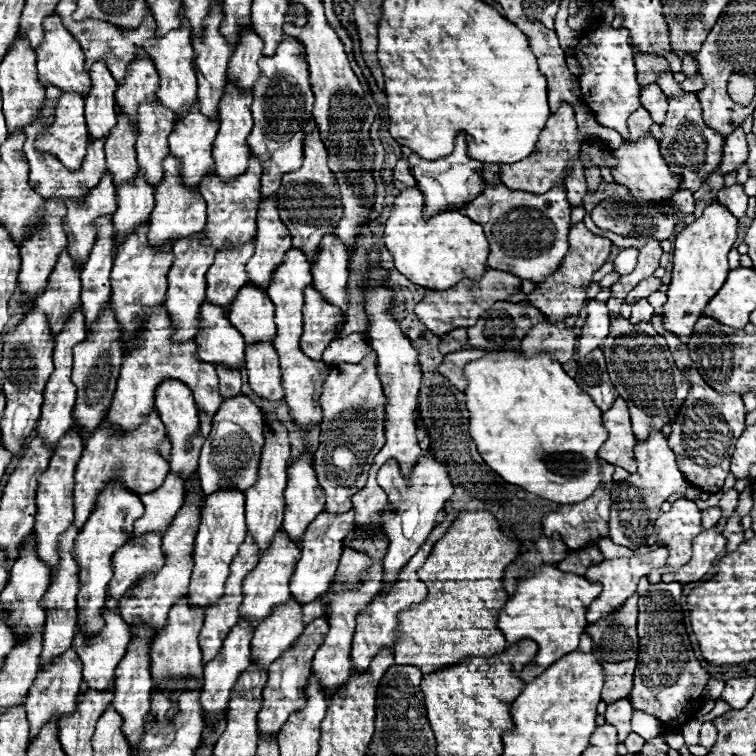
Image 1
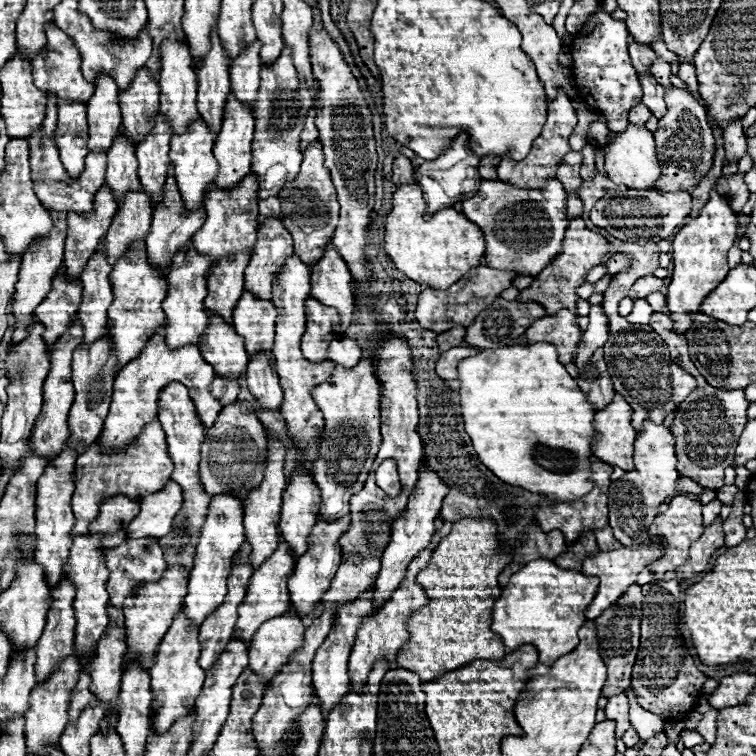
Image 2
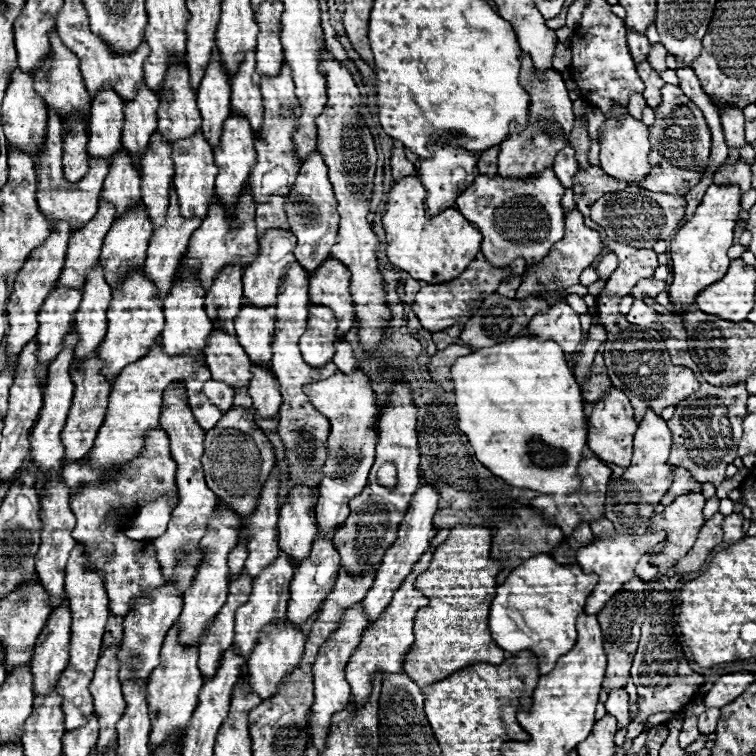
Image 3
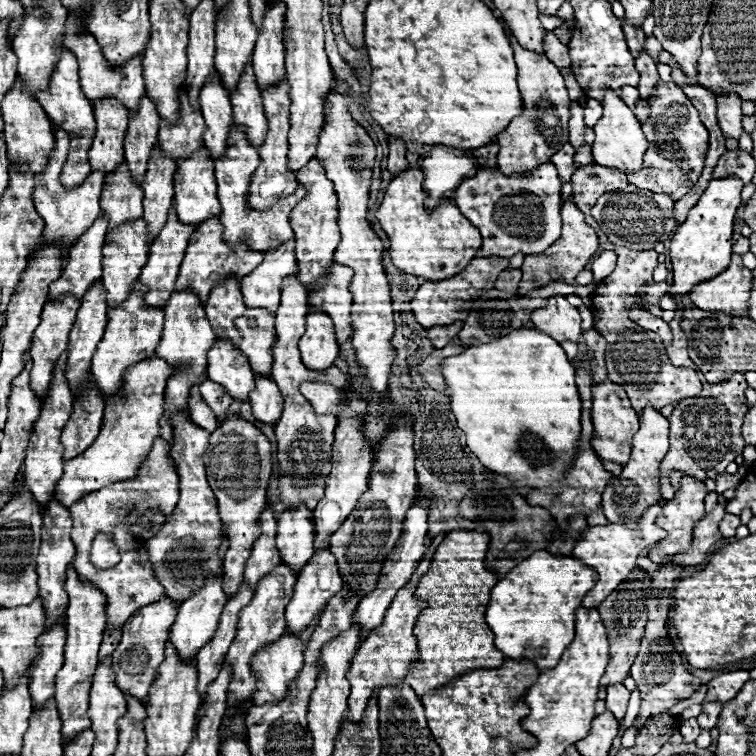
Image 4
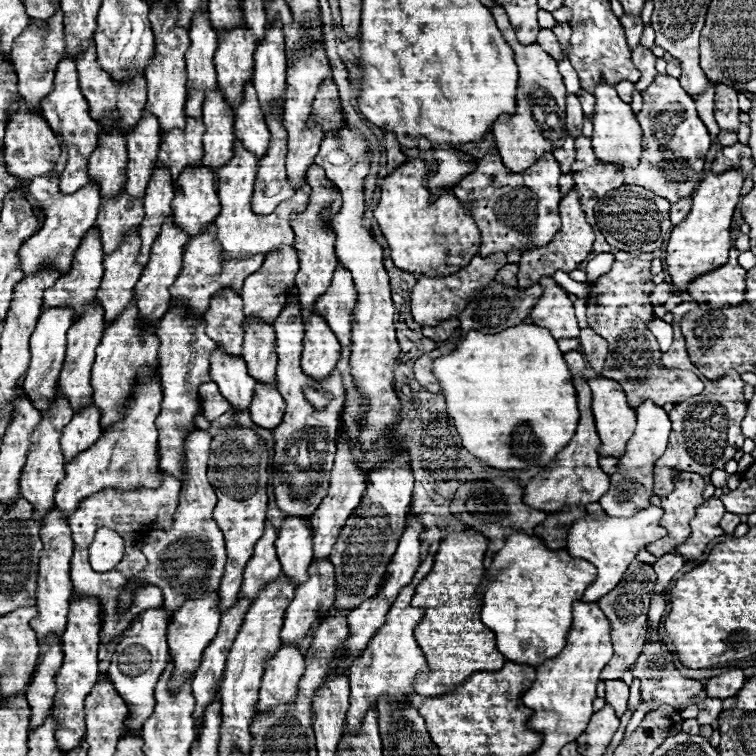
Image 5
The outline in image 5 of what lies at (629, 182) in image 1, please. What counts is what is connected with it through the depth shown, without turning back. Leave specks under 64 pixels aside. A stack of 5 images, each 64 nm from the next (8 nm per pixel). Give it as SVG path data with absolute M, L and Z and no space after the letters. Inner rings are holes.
M598 84L594 90L596 106L594 106L594 134L592 134L592 146L600 160L604 162L616 162L622 166L636 166L642 154L642 130L640 124L630 108L630 104L622 102L610 84Z

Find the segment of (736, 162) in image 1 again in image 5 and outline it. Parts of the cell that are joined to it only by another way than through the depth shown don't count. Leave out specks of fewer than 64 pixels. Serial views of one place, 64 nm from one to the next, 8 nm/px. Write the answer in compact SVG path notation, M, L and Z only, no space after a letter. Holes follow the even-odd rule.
M714 84L716 88L716 96L714 96L714 104L716 104L716 110L714 110L714 116L716 116L716 122L720 128L724 130L732 130L732 132L738 132L738 126L740 126L740 120L738 120L738 92L726 84Z

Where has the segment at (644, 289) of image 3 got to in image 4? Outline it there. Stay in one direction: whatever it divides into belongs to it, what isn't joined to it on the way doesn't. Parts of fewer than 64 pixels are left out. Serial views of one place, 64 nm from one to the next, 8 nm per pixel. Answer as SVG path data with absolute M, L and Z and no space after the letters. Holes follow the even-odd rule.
M664 281L648 285L648 291L640 292L639 294L640 295L646 294L645 298L647 301L651 302L654 305L658 305L662 296L668 293L669 288L670 288L669 284L666 281Z

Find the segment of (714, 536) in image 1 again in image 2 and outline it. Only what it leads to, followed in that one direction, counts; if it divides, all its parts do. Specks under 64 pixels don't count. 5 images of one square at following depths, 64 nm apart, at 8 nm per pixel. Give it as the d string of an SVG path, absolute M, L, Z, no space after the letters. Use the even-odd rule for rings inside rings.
M718 516L710 526L704 528L704 534L692 542L692 548L690 548L690 554L686 558L686 562L676 568L672 572L667 572L663 576L664 581L669 581L675 578L680 580L686 580L686 578L692 578L694 574L698 572L704 572L708 568L708 562L712 558L712 554L724 544L724 534L722 534L722 518Z

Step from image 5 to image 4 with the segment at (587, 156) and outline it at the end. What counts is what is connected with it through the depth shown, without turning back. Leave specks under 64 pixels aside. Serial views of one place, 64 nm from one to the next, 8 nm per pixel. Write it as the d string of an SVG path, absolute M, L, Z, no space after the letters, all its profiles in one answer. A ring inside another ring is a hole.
M584 142L576 152L576 166L586 166L586 164L592 164L592 150L590 150L590 144Z

